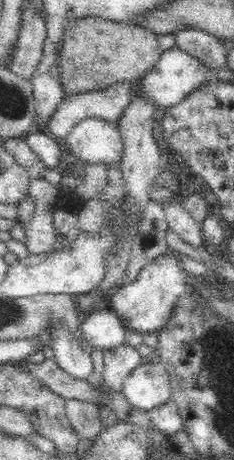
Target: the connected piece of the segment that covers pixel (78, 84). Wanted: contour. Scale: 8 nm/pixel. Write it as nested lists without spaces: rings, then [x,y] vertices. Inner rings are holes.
[[[65,16],[61,22],[60,36],[52,53],[52,67],[56,69],[56,82],[62,91],[63,99],[73,95],[83,95],[91,91],[103,91],[107,87],[121,82],[136,81],[147,75],[158,60],[162,50],[159,48],[157,35],[152,31],[136,27],[125,21],[103,19],[97,16]]]

